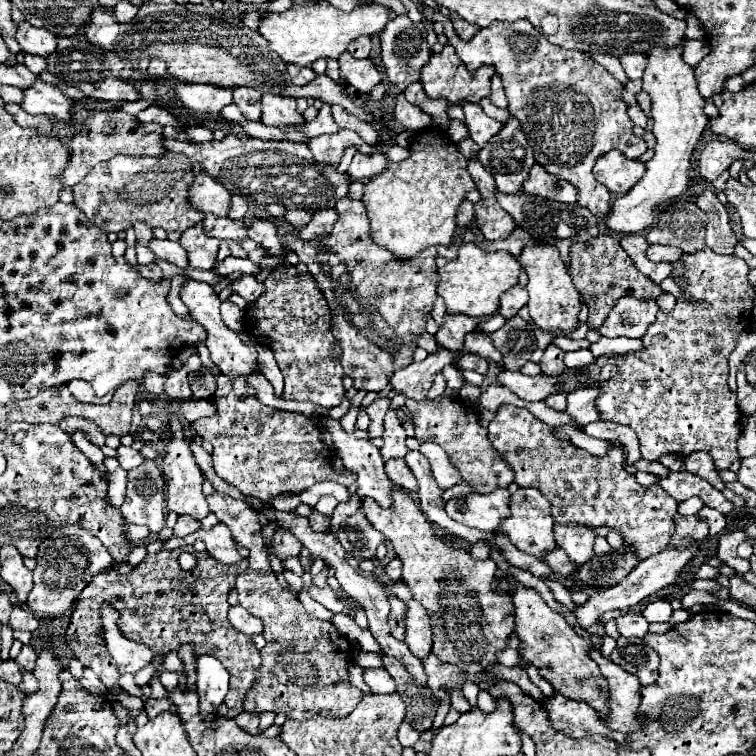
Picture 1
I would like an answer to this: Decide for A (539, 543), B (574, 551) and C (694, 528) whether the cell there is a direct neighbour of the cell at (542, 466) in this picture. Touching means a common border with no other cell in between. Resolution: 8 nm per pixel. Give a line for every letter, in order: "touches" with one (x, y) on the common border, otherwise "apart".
A: touches (545, 497)
B: touches (575, 524)
C: touches (674, 528)

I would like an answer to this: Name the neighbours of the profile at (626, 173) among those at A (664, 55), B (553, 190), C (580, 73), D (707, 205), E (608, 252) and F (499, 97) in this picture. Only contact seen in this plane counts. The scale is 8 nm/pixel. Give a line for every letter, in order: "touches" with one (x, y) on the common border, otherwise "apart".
A: touches (635, 182)
B: apart
C: touches (595, 162)
D: apart
E: apart
F: apart

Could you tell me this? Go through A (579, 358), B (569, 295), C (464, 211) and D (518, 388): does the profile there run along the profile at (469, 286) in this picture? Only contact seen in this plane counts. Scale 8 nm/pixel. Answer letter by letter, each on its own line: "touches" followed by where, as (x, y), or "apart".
A: apart
B: touches (521, 264)
C: apart
D: apart

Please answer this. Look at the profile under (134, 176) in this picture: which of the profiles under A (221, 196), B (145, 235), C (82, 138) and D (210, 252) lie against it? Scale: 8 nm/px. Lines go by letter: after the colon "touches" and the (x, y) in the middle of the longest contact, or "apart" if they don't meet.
A: touches (188, 201)
B: touches (142, 222)
C: touches (115, 156)
D: touches (191, 226)

